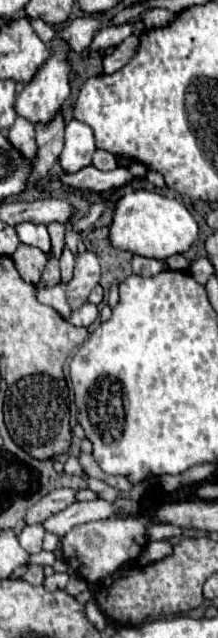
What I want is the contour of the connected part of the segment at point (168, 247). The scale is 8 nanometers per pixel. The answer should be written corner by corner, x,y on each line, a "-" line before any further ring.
134,190
124,194
116,204
116,216
110,226
110,240
120,250
130,250
132,254
166,260
174,254
186,252
198,238
198,222
190,210
174,198
160,196
148,190

